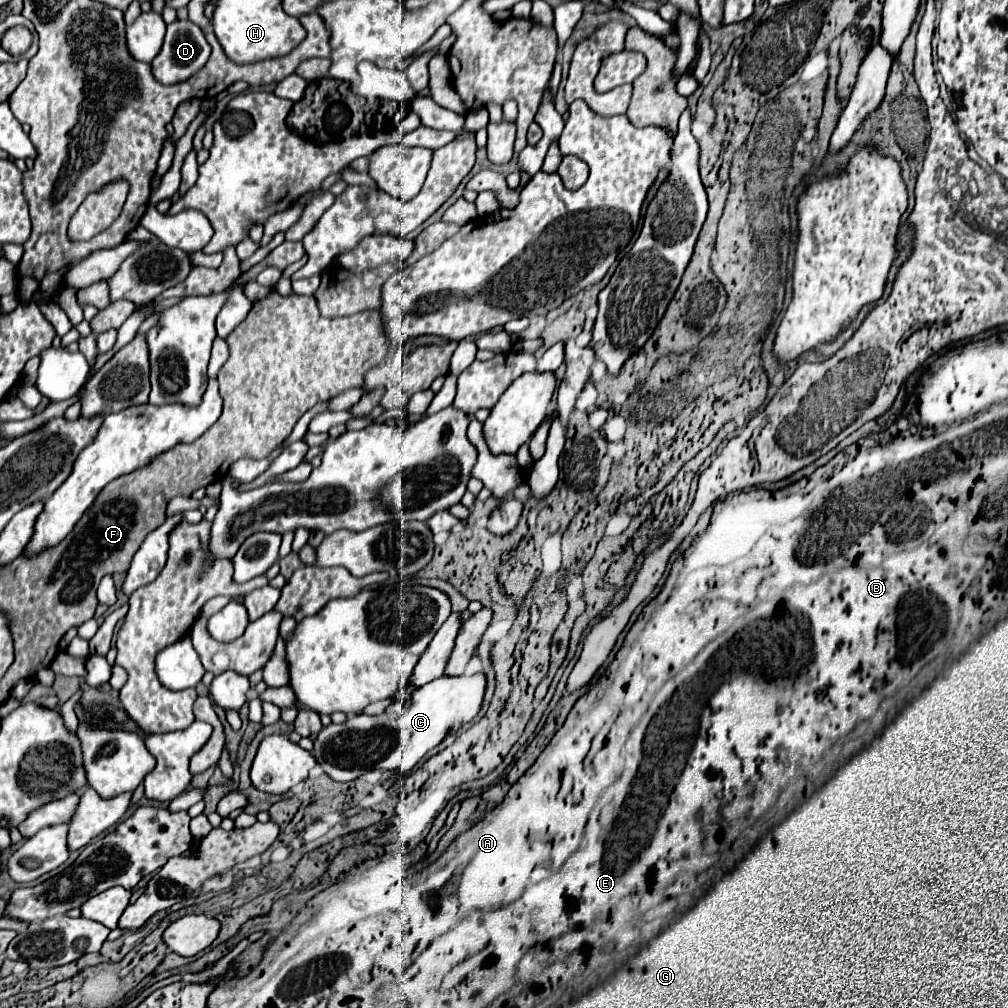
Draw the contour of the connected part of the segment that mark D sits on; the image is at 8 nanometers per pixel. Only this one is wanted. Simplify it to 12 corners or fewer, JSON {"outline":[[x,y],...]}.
{"outline":[[175,20],[151,62],[161,84],[189,80],[211,48],[197,24]]}

